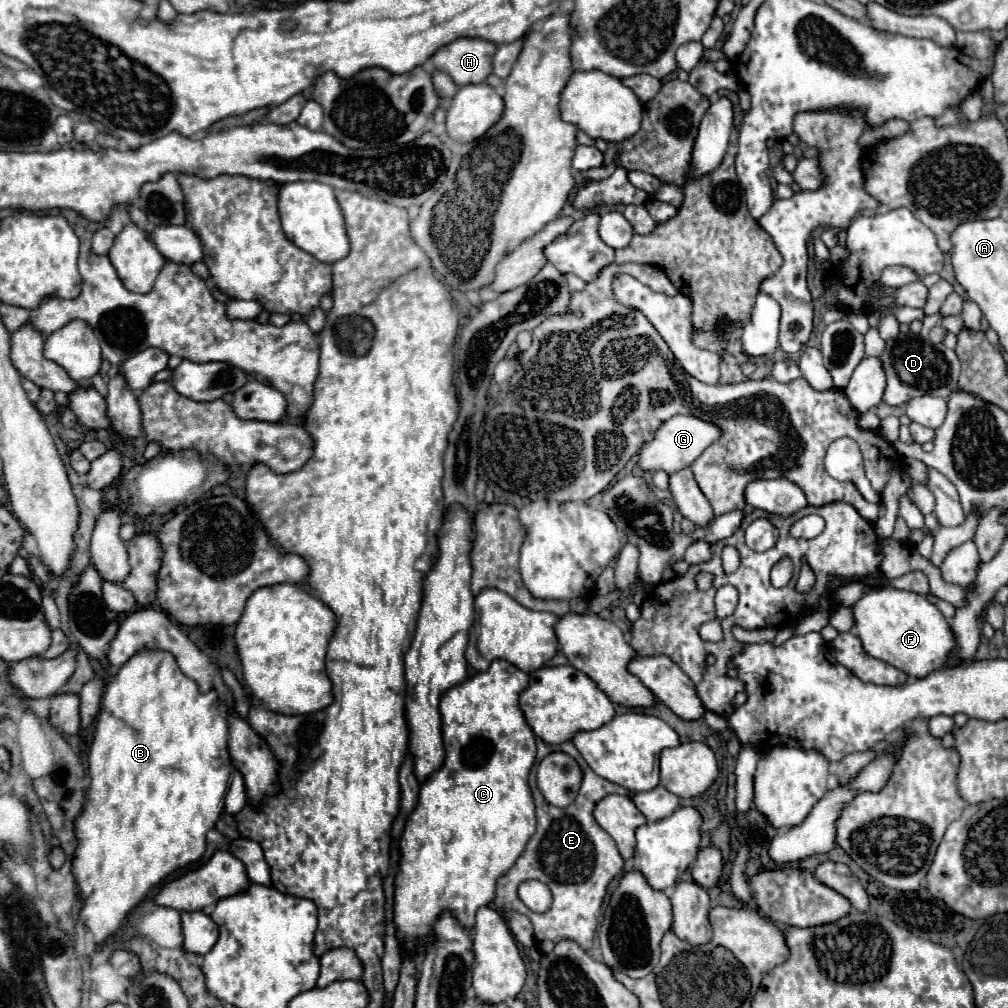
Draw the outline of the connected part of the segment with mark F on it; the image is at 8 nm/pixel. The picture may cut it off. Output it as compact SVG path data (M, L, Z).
M892 586L868 592L854 604L854 616L854 630L860 636L864 650L908 676L926 676L926 672L942 668L946 656L950 656L950 648L954 648L954 632L950 632L948 620L926 596L914 592Z

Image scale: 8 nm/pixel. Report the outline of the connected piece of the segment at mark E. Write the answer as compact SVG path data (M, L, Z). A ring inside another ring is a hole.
M536 738L536 746L538 746L538 760L542 760L550 752L558 752L558 750L576 758L576 762L580 764L582 774L584 774L584 780L582 780L582 786L578 792L578 806L570 804L566 808L556 808L556 806L548 804L544 800L544 796L540 794L540 790L536 788L536 774L534 772L530 774L530 788L534 794L536 818L538 818L536 834L530 838L524 854L516 860L516 864L508 870L508 874L498 878L494 904L502 912L512 910L512 912L520 912L520 914L528 916L534 926L536 944L538 944L538 948L542 948L544 954L550 952L554 948L554 944L564 938L572 938L584 950L588 950L594 940L594 932L598 926L596 916L598 916L602 900L606 896L606 888L608 888L610 880L622 872L622 866L624 866L624 858L620 856L614 840L610 840L610 836L596 824L592 810L594 810L596 802L602 800L604 796L608 796L610 792L628 794L628 790L618 784L608 782L606 778L596 776L590 770L590 766L582 760L582 756L578 754L578 750L574 748L572 742L550 746L542 738ZM528 878L544 882L552 892L552 898L554 898L552 906L544 914L536 914L530 910L516 910L516 902L518 902L516 888L522 880L528 880Z

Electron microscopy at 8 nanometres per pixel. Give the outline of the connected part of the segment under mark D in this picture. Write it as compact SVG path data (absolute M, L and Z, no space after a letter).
M900 332L898 338L886 340L884 352L878 356L882 360L882 368L886 372L886 390L882 402L888 406L902 406L916 396L940 396L946 398L954 392L958 376L960 376L960 360L954 350L944 344L932 344L920 334Z

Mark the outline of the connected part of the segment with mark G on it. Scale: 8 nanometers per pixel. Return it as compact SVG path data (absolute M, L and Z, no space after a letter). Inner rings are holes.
M674 416L666 420L654 438L640 448L638 464L644 470L664 470L668 474L678 472L690 466L710 444L714 444L714 440L718 440L718 436L722 436L722 430L712 422L700 420L696 416Z

